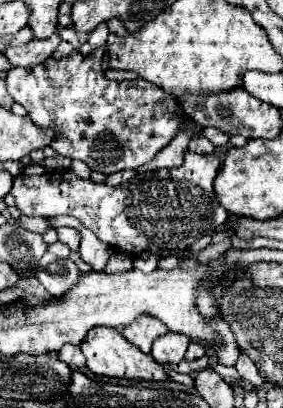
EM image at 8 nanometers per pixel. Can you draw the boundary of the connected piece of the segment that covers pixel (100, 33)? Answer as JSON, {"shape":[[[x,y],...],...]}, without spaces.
{"shape":[[[98,24],[98,26],[90,32],[88,42],[84,42],[84,44],[80,46],[80,52],[82,52],[82,54],[90,54],[92,50],[104,46],[104,44],[106,44],[106,38],[108,38],[108,26],[106,26],[106,24]]]}

